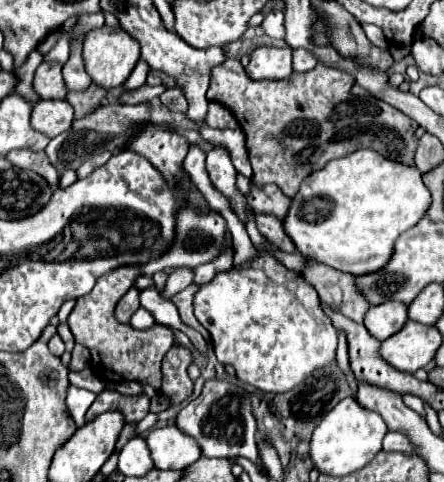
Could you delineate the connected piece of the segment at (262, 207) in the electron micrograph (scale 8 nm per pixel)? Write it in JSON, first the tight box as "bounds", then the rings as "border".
{"bounds":[247,185,291,221],"border":[[[251,185],[251,193],[247,197],[247,203],[251,205],[255,215],[269,213],[269,215],[275,215],[279,221],[285,221],[291,199],[285,197],[281,193],[281,189],[275,187],[275,185],[267,185],[263,189]]]}

